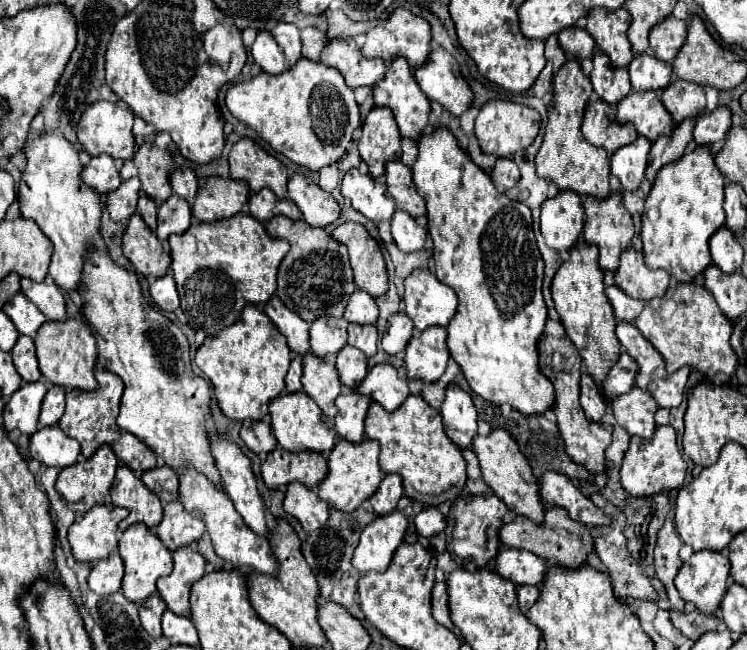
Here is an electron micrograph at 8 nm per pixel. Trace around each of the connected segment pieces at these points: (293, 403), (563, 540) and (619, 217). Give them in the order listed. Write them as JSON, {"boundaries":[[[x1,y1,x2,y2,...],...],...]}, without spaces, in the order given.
{"boundaries":[[[295,356,291,360,291,368,287,372,285,384,287,384,287,394,281,394,269,402,269,414,271,414,271,428,277,438,277,444,283,450,289,452,301,452,301,450,313,450,319,454,329,454,335,446,335,428,331,422,327,422,315,404,311,396,307,396,301,390,301,374,303,374,303,358]],[[549,506,545,510,545,520,541,524,535,524,525,516,515,516,511,522,505,522,501,526,499,540,503,548,523,548,541,556,543,560,553,560,565,568,577,568,585,564,587,554,593,550,593,538,589,530,581,522,571,520,567,510,559,506]],[[611,192,607,198,599,200,595,196,583,196,583,208,585,208,585,228,583,228,583,238,589,244,599,246,599,266,603,270,617,270,619,266,619,254,629,246,635,228,631,214,627,212,623,204,621,192]]]}

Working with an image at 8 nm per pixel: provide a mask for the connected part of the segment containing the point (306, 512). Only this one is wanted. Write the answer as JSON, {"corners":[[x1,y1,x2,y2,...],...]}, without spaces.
{"corners":[[291,482,287,486,283,510,297,518,307,532,321,528,329,518,329,502,321,500,311,488,299,482]]}

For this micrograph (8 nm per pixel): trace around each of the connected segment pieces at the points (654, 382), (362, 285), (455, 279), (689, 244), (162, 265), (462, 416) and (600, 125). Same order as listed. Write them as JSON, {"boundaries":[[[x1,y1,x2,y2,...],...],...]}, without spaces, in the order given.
{"boundaries":[[[619,322,617,324,617,338,623,346,623,350,635,358,635,362,639,364,639,370,637,370,637,378,635,378,635,384,643,390,647,390,655,402,663,408,675,408,681,404,683,400,683,390,685,390,685,384,687,384,687,378,689,378,689,372,691,368,683,368,683,370,677,370,675,374,669,374,665,370,665,360,663,356,655,350,655,346,639,332,639,328,635,326,635,322]],[[341,224,333,230,333,238,349,248,357,288,373,298,383,296,389,288,389,276,377,240,361,224]],[[435,128,417,140,419,156,411,166,413,182,427,202,429,236,433,238,433,260,437,264,437,278,451,286,459,298,455,316,447,332,447,346,455,362,461,366,471,390,491,404,509,404,521,414,537,414,549,408,555,400,553,384,539,370,537,342,545,334,547,304,541,294,543,258,531,228,531,210,523,202,515,202,501,194,481,166,459,146,449,128]],[[715,108,709,116,699,116,693,128,693,140,697,148,673,164,659,170,649,196,645,198,641,240,645,266,649,270,663,268,677,282,693,282,709,264,709,238,725,224,723,210,723,190,725,178,715,166,715,160,709,152,709,144,723,140,731,128,729,108]],[[133,214,123,234,123,256,143,276,165,276,171,266,171,256,161,240,147,230,147,224,139,214]],[[449,384,441,404,441,416,445,434,459,448,471,448,471,440,477,434,477,408,471,394,455,384]],[[601,98,589,100,581,125,581,132,587,142,603,146,613,154,619,146,635,142,637,130,631,124,615,124,615,110]]]}

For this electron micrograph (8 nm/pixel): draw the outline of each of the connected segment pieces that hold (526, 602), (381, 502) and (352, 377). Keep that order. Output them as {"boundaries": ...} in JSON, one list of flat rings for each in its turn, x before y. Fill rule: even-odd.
{"boundaries":[[[517,586,517,598,519,598,519,608,523,614,529,612,529,608,537,602,539,598,539,586]],[[387,474,379,484,377,492,369,498,369,502,373,510,383,516,383,514,391,514,397,508,401,496,403,496,403,484,399,474]],[[345,346,337,354,337,372,341,378,341,384,347,388,357,388,363,378,367,376,367,358,361,350,353,346]]]}

